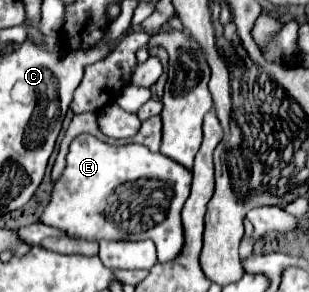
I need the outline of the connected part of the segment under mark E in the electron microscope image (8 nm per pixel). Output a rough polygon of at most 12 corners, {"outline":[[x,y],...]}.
{"outline":[[71,143],[39,221],[183,249],[191,171],[139,143]]}

